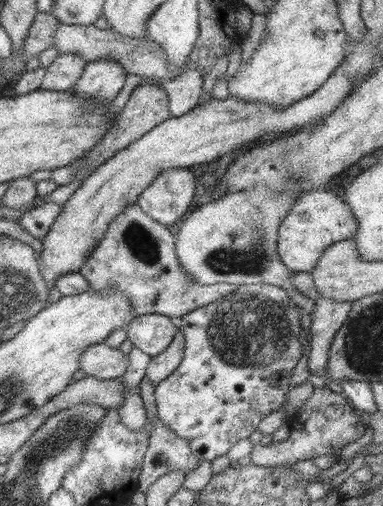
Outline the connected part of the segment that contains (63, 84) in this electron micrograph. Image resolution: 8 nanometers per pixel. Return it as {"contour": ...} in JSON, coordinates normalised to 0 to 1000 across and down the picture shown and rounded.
{"contour":[[[151,109],[117,136],[102,176],[128,180],[185,180],[225,125],[198,109]]]}

